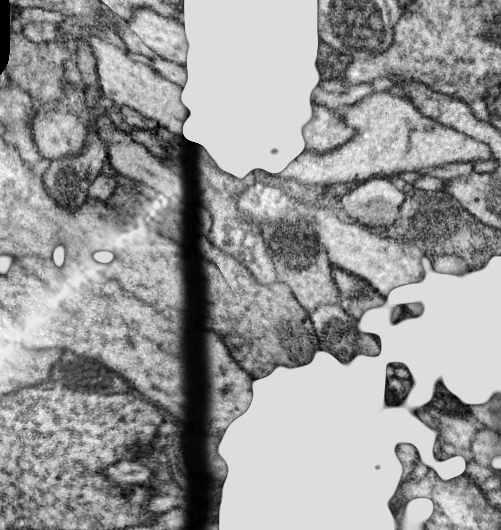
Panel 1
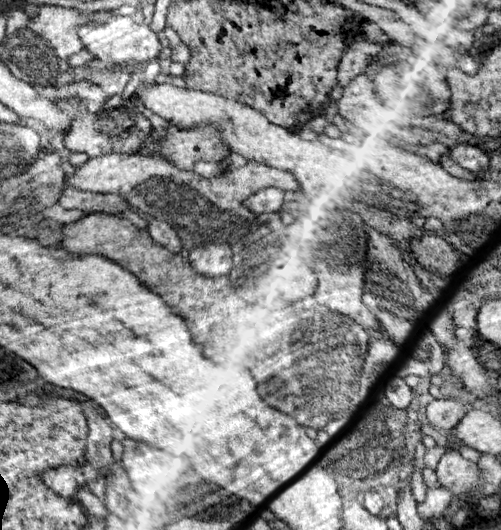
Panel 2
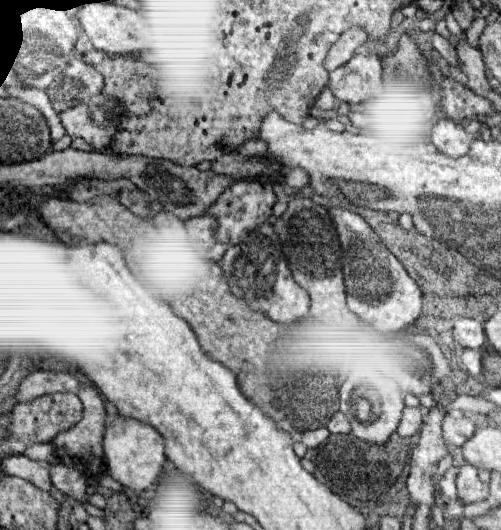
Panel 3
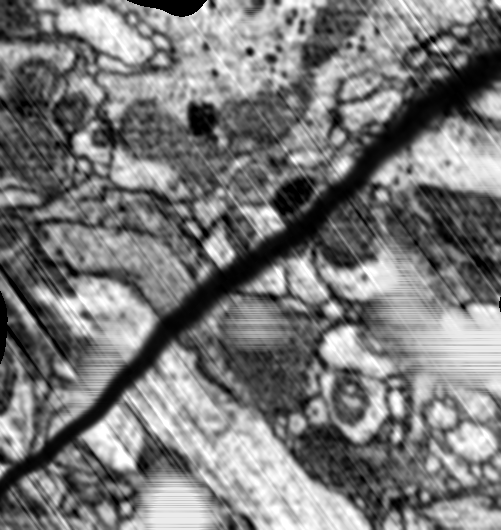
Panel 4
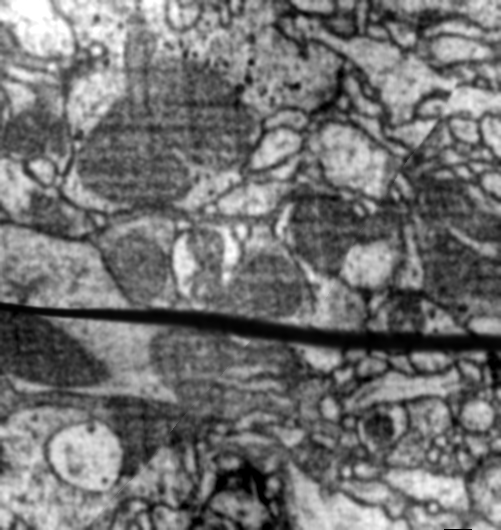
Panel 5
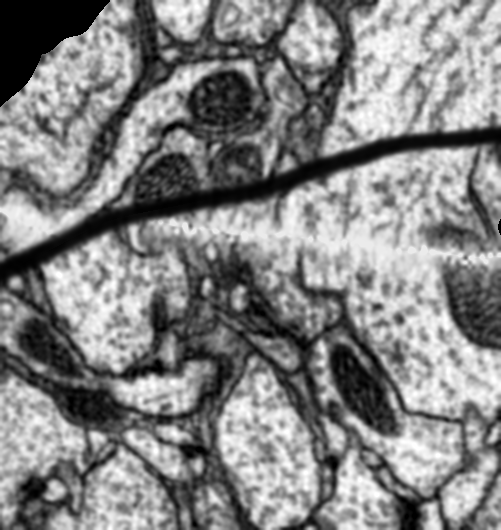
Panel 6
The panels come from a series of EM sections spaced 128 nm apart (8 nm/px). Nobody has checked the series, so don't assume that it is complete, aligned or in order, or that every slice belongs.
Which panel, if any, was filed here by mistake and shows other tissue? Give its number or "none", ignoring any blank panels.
6

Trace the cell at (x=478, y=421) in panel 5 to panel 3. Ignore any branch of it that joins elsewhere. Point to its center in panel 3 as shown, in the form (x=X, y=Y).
(x=491, y=449)

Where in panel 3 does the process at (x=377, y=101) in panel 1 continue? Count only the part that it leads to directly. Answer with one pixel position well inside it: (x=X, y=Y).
(x=451, y=139)

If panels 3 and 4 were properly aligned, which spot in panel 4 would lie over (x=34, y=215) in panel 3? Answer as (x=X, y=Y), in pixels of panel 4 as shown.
(x=52, y=235)

